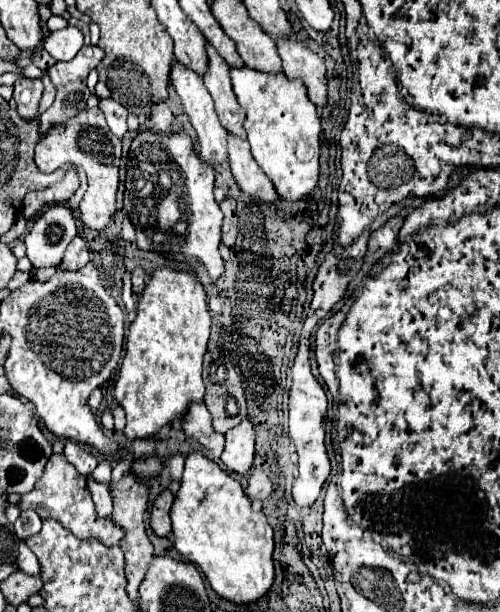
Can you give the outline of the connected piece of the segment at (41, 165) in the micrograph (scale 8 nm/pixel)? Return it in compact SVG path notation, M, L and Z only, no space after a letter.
M86 109L66 125L54 125L54 129L36 147L36 165L42 173L54 173L58 165L76 165L86 171L88 191L80 201L80 221L88 229L102 231L108 227L116 213L116 193L120 183L120 159L122 141L114 137L106 125L100 109Z

